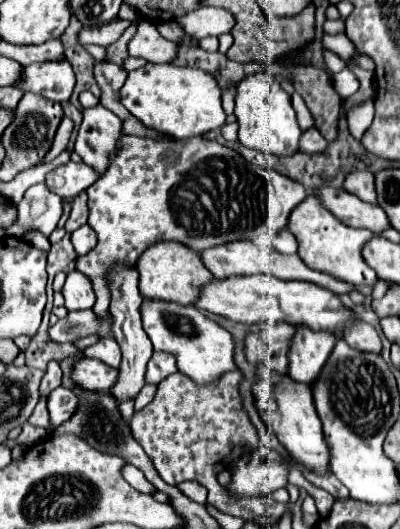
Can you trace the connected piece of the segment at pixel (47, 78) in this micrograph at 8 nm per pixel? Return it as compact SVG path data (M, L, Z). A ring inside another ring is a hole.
M64 60L24 66L16 86L22 92L34 92L54 102L68 102L74 84L76 78L72 74L72 66L68 66L68 60Z

